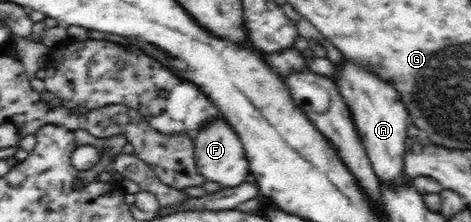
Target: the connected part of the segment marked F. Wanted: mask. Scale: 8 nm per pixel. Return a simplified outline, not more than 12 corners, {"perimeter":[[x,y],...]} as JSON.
{"perimeter":[[222,117],[193,138],[206,181],[235,187],[249,174],[239,136]]}

